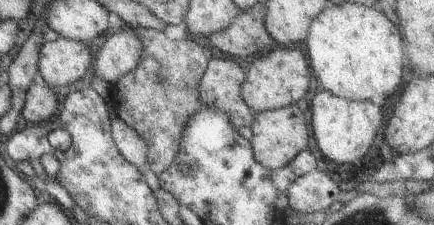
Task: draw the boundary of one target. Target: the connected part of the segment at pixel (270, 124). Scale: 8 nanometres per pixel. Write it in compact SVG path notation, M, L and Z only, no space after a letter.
M295 105L254 113L249 127L252 136L248 141L253 158L265 168L271 170L283 168L296 154L307 148L309 130L303 113Z

